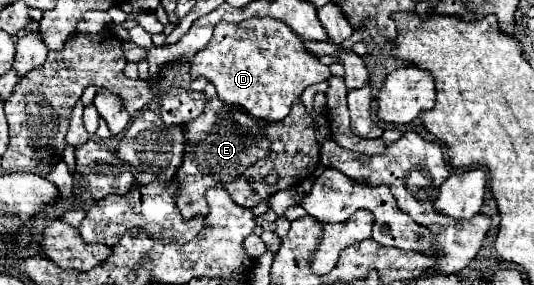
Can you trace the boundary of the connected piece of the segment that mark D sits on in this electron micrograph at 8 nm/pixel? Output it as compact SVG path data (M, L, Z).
M251 17L243 23L215 25L213 39L191 61L191 79L209 79L227 105L241 105L255 119L281 121L301 93L315 83L327 81L331 71L309 55L303 41L285 23L271 17Z

